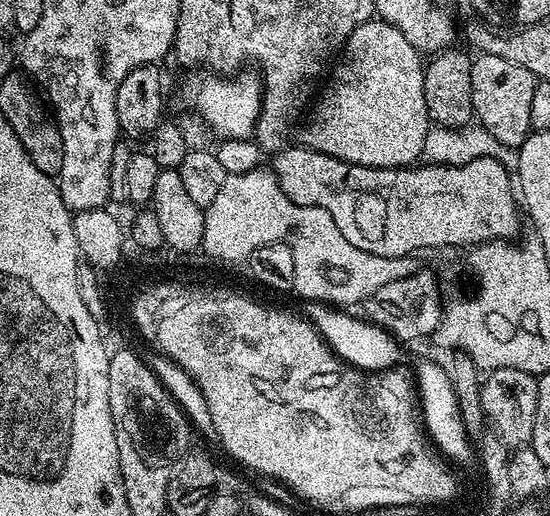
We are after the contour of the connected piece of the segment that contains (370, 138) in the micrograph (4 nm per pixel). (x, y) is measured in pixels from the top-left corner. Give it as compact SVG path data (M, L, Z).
M373 17L368 23L353 29L345 44L345 54L338 62L334 64L335 72L334 67L330 72L332 83L318 92L305 122L298 128L298 142L317 153L325 153L362 167L412 166L418 160L415 158L423 155L429 126L423 84L424 56L413 45L409 45L409 41L405 41L405 33L401 33L401 29Z

